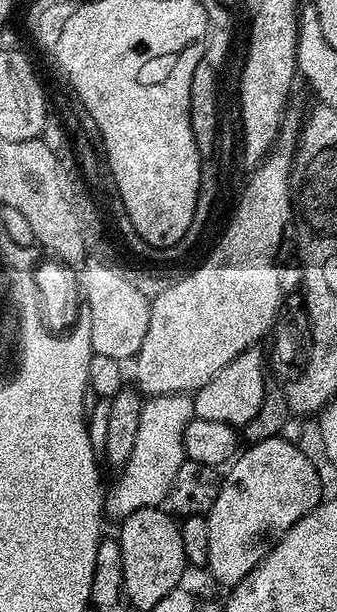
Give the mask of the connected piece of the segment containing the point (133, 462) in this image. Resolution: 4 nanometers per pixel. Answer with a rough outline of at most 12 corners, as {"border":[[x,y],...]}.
{"border":[[174,393],[142,406],[104,511],[157,508],[185,461]]}

